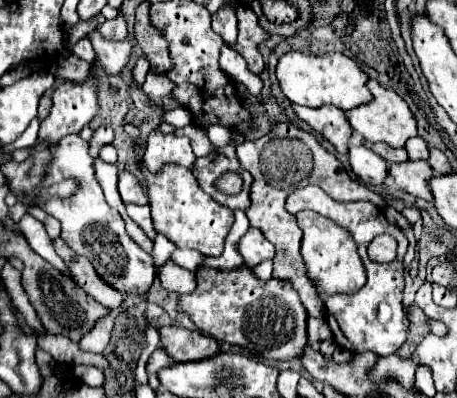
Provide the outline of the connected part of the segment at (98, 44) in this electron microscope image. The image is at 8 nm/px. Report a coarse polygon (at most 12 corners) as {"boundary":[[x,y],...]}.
{"boundary":[[88,37],[106,75],[120,75],[130,61],[130,41]]}

